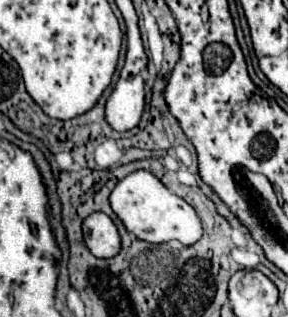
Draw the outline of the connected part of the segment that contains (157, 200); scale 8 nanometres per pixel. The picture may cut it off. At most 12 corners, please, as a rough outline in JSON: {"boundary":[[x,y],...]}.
{"boundary":[[151,171],[111,193],[129,233],[149,243],[203,235],[195,209]]}

